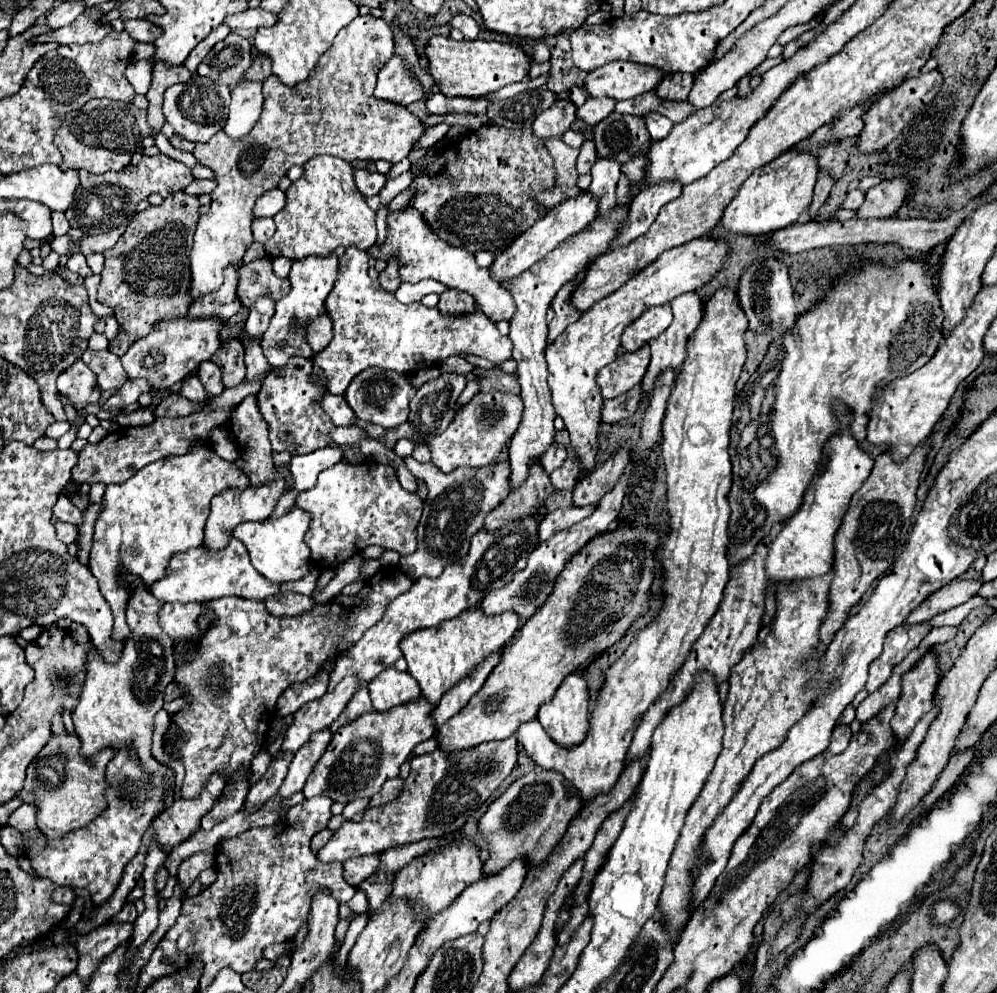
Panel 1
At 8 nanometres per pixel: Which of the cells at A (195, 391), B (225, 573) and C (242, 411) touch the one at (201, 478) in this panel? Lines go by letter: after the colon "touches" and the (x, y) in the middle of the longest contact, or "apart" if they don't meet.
A: apart
B: touches (171, 558)
C: touches (243, 471)

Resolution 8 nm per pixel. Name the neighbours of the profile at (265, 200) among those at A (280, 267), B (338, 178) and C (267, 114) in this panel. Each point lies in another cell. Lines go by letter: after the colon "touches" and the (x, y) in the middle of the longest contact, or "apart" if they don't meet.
A: apart
B: touches (282, 207)
C: touches (258, 197)

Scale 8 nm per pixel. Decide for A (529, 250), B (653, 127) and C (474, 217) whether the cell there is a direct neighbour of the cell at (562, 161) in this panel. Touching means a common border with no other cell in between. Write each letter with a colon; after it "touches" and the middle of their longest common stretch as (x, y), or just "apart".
A: touches (563, 200)
B: apart
C: touches (554, 176)

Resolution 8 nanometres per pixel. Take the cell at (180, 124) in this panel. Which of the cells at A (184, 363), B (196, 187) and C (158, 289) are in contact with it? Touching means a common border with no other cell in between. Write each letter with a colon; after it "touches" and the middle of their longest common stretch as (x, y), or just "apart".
A: apart
B: apart
C: apart

